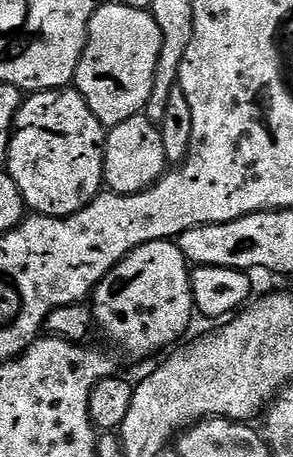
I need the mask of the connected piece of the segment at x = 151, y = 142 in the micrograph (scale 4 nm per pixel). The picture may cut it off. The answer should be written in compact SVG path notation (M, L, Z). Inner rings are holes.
M147 115L131 117L126 123L118 123L107 130L104 138L104 185L113 193L130 195L151 189L169 168L166 151L162 148L162 135L157 122L151 121Z

